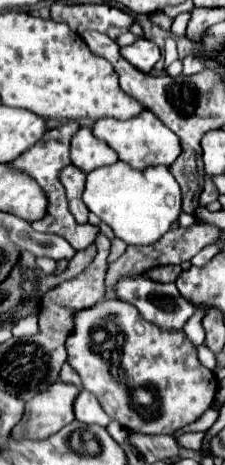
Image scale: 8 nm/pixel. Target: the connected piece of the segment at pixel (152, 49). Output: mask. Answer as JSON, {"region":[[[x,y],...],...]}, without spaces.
{"region":[[[141,38],[135,44],[121,48],[121,56],[127,62],[131,62],[135,68],[139,68],[141,72],[151,72],[151,68],[159,60],[159,46],[151,40]]]}

